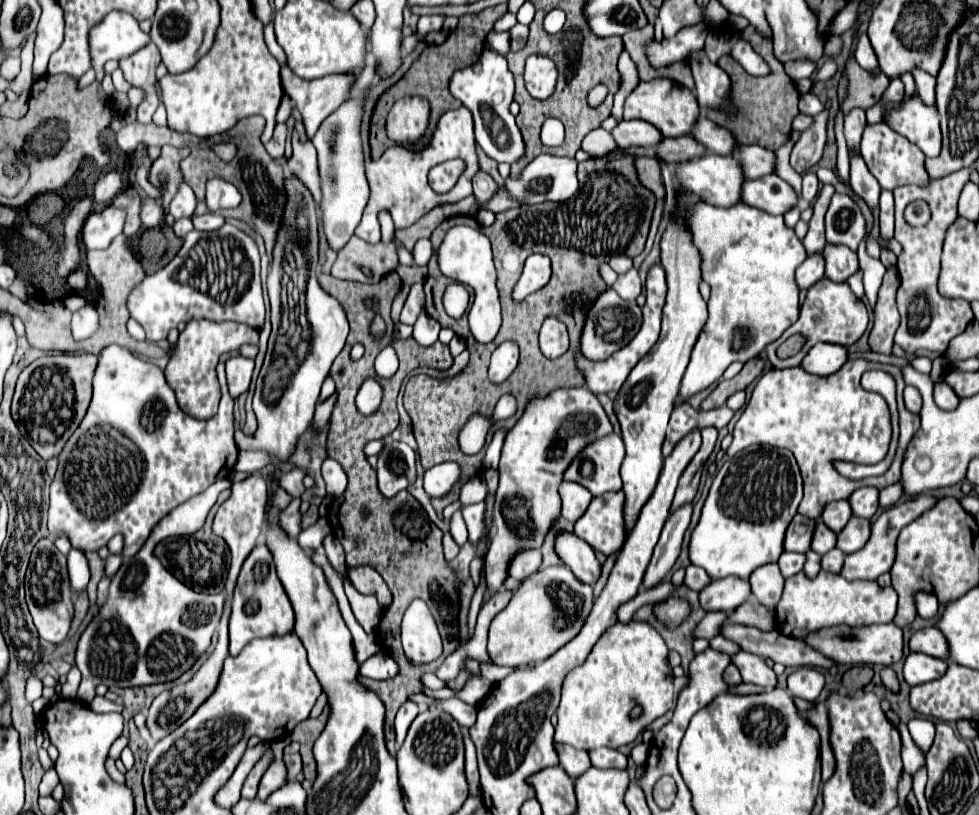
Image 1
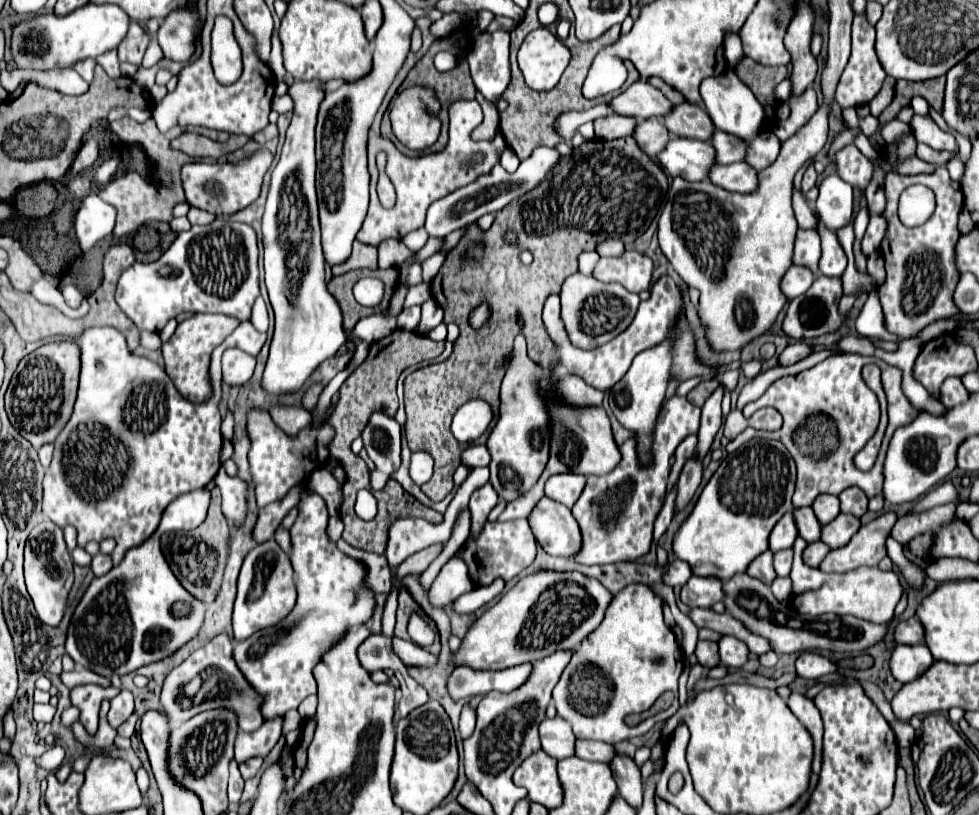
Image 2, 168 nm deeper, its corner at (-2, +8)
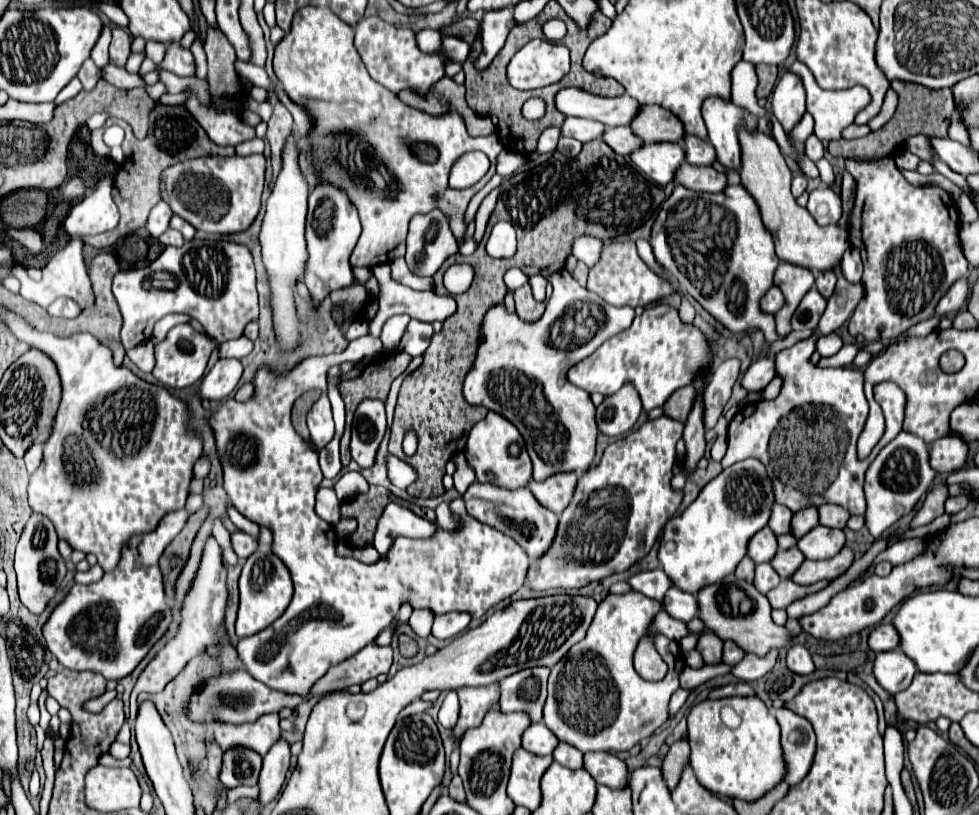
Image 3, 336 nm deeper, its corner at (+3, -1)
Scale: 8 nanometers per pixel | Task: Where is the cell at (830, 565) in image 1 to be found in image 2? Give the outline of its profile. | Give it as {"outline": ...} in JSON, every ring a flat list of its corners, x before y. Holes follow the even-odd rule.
{"outline":[[821,541,809,543,809,545,805,547,805,551,803,551,803,561,805,561,805,565,809,565,809,567,819,567,819,561,823,561,823,557,827,555,827,551,829,551,829,547,823,545]]}

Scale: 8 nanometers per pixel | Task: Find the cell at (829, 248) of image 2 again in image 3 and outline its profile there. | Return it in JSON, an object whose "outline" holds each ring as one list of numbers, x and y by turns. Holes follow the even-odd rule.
{"outline":[[830,272,830,274,816,274,816,288,820,290,820,294,824,298,832,296,834,286,836,286,836,274,834,272]]}

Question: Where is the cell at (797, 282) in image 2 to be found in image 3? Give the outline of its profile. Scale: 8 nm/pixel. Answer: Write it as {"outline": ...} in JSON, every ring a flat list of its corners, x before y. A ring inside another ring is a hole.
{"outline":[[772,286,766,292,766,296,762,298,762,310,764,312,770,312,770,314,776,314,782,308,782,302,786,302,782,298,782,290,778,290,778,286]]}

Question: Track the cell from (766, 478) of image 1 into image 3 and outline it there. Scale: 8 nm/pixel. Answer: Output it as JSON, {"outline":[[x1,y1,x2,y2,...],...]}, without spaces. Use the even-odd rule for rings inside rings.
{"outline":[[746,458,724,468,710,480,698,498,664,526,664,536,658,550,658,560,674,586,696,594,702,586,720,582,734,574,738,562,746,556,750,538,768,526,774,506,774,484,768,470,758,458]]}

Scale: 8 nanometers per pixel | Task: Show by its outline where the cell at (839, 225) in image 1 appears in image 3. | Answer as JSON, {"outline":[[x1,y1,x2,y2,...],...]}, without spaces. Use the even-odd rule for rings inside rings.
{"outline":[[816,188,810,192,810,200,806,206,812,214,812,218,820,224,836,224,842,214,840,196,832,188]]}

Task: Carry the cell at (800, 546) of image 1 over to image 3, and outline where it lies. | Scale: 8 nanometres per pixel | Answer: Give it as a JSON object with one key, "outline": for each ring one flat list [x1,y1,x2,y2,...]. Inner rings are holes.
{"outline":[[766,526,764,530,760,530,748,544,748,556,754,558,754,562,770,562,770,558,774,558,774,554,778,552,778,540,776,534]]}

